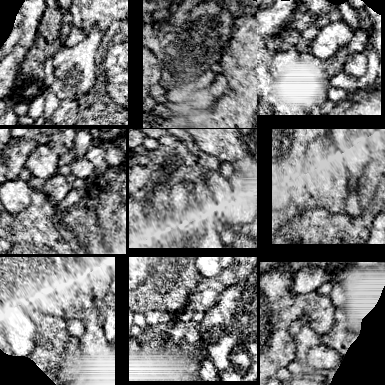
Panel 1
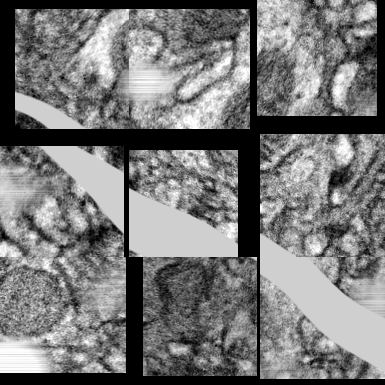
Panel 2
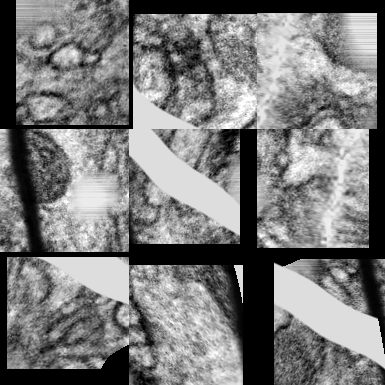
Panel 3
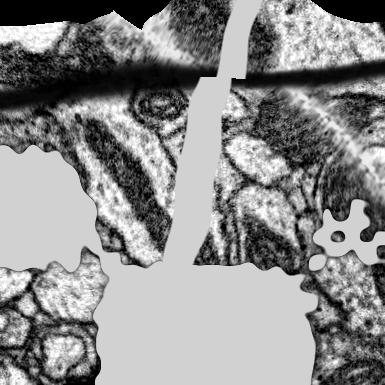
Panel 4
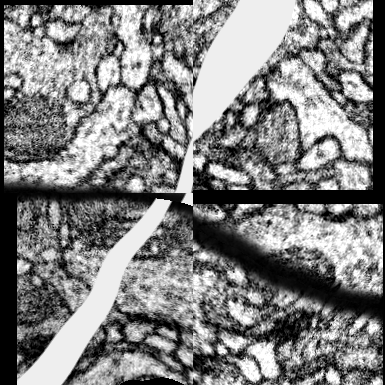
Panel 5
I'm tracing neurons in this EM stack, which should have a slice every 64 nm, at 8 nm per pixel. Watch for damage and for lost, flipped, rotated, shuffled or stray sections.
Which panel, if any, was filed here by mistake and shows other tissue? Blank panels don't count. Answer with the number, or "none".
4

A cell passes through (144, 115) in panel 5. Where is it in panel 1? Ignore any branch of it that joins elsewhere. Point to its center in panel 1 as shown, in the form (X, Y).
(43, 161)

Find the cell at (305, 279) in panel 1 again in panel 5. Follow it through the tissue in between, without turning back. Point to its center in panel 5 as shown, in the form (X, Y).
(234, 342)

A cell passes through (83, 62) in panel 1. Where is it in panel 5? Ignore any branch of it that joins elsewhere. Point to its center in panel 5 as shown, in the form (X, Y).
(320, 117)

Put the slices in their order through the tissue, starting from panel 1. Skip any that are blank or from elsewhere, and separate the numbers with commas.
1, 2, 3, 5

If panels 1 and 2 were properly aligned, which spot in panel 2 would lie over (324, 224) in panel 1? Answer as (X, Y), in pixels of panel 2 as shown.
(309, 219)

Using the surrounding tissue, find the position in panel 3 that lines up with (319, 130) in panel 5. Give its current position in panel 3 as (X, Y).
(54, 276)

